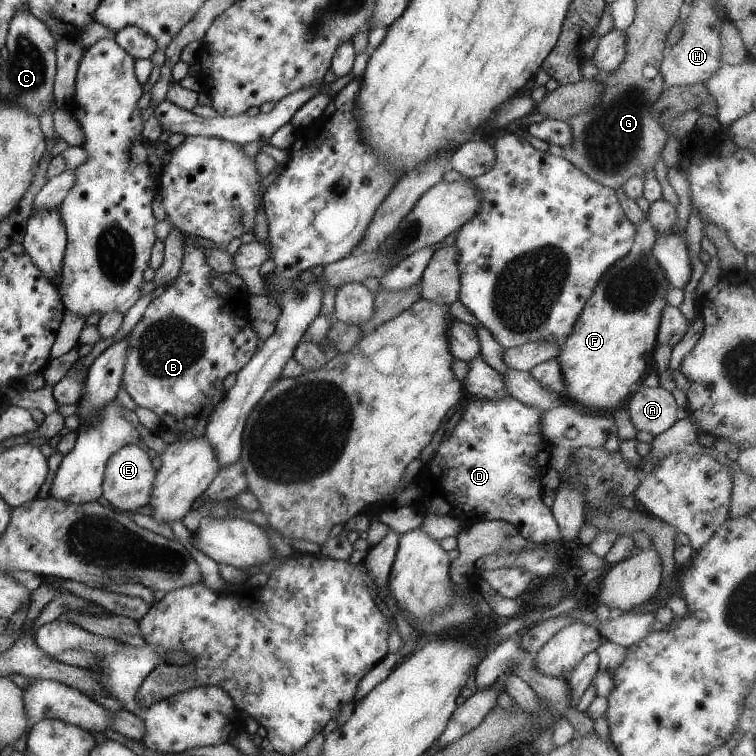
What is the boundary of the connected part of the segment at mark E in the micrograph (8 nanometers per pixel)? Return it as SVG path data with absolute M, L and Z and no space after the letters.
M137 445L122 446L106 460L101 481L102 497L119 512L137 510L148 504L155 475L156 471L144 449Z

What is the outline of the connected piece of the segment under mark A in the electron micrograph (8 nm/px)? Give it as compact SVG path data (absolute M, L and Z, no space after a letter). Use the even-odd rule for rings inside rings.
M637 386L627 398L625 408L637 431L653 436L666 431L675 421L677 404L661 387Z

